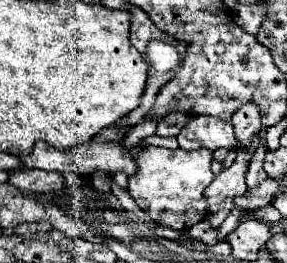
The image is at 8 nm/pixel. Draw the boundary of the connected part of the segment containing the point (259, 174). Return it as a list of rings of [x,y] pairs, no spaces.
[[[261,144],[255,150],[255,154],[253,154],[251,162],[249,162],[249,172],[247,172],[247,186],[249,188],[257,188],[261,182],[265,182],[269,178],[267,172],[263,170],[263,156],[265,156],[265,152],[267,152],[267,148],[265,148],[265,144]]]

